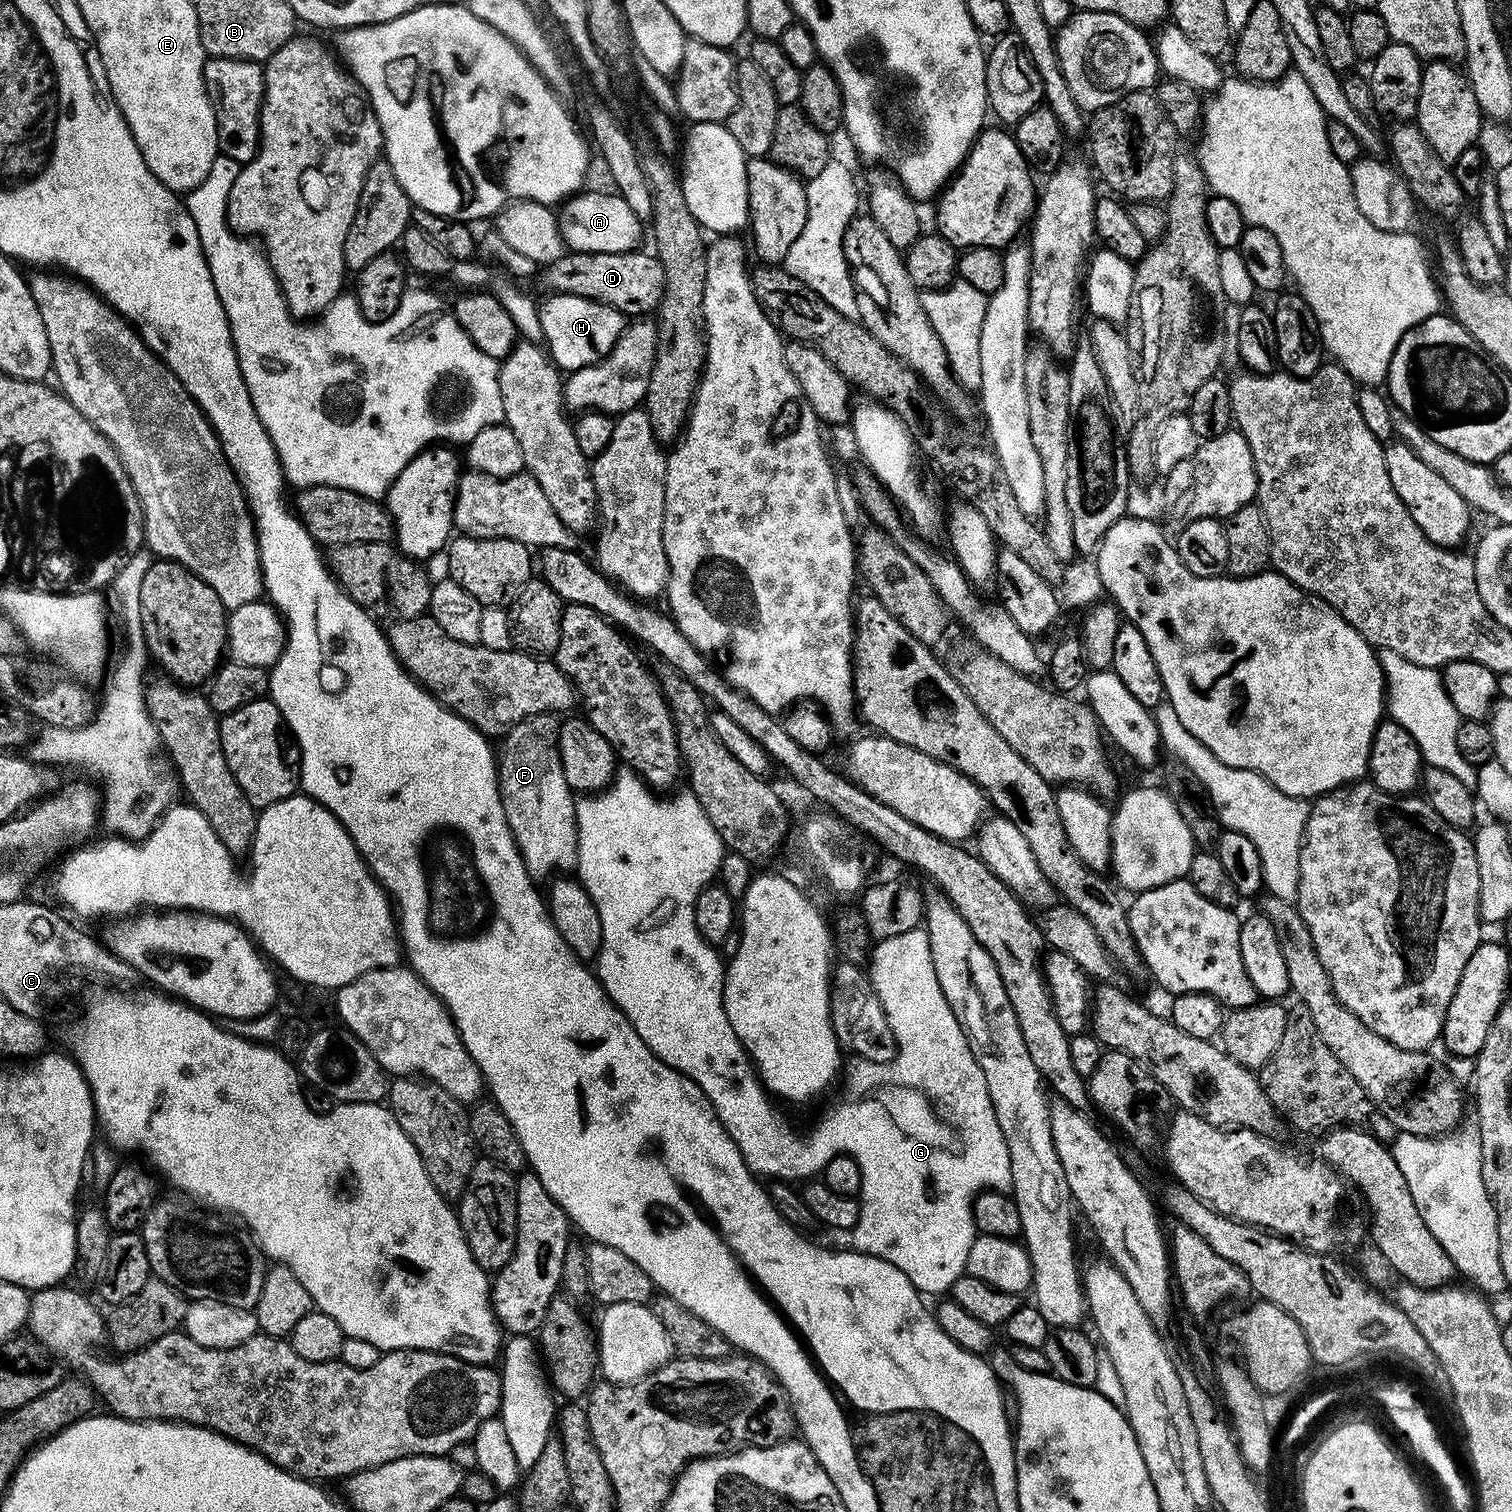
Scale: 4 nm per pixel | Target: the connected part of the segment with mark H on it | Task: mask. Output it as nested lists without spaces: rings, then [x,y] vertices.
[[[556,294],[548,299],[552,300],[539,305],[540,321],[544,331],[543,343],[557,369],[571,374],[579,368],[607,361],[611,357],[612,348],[624,332],[626,325],[624,313],[581,296]]]

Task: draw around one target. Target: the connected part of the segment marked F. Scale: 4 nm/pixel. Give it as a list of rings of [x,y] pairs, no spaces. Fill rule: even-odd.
[[[547,712],[526,718],[504,733],[502,737],[504,749],[501,752],[499,749],[498,752],[500,797],[506,814],[506,822],[510,826],[514,842],[522,854],[522,862],[526,866],[526,870],[537,882],[543,881],[543,876],[552,878],[557,874],[571,873],[578,862],[576,800],[573,789],[569,788],[566,782],[566,774],[562,774],[560,752],[556,749],[560,726],[561,721],[555,715]]]

